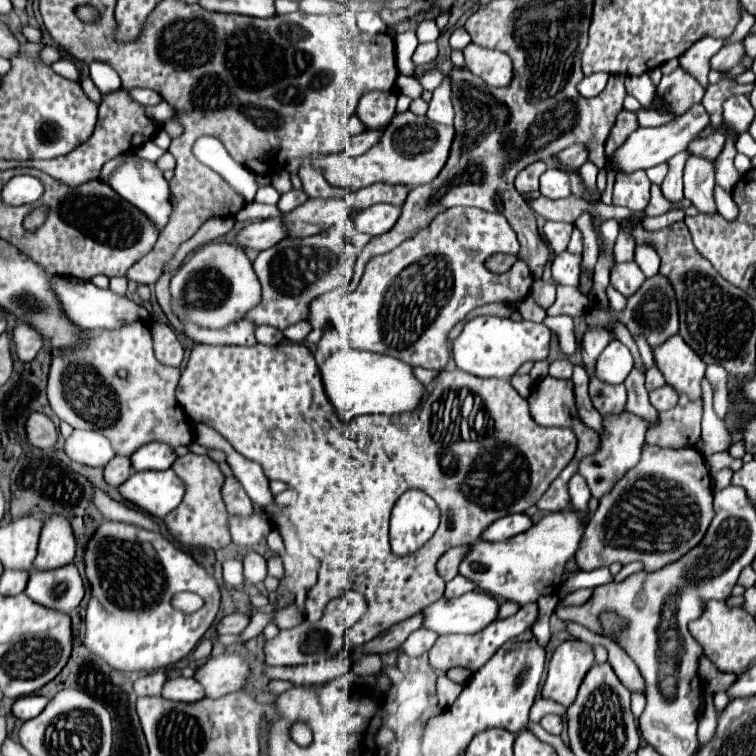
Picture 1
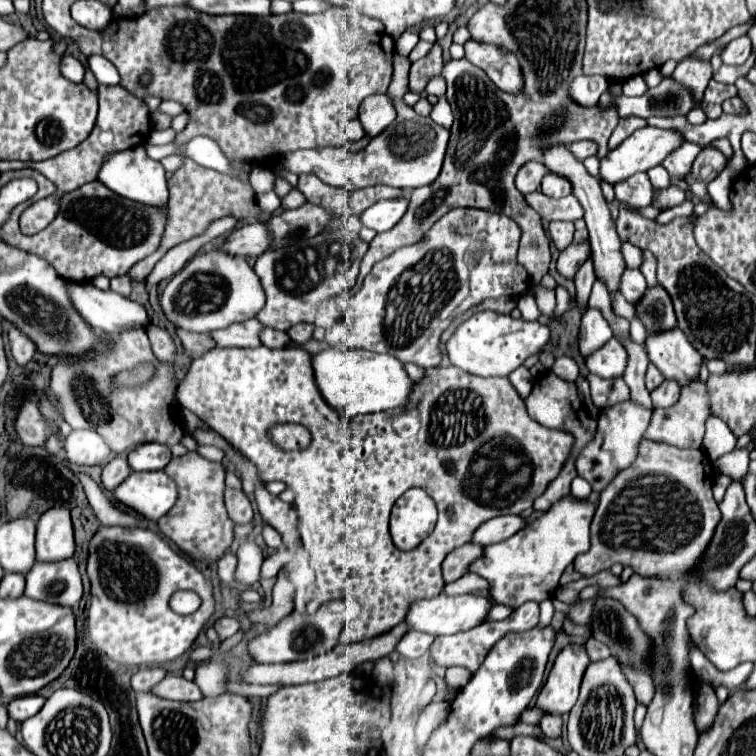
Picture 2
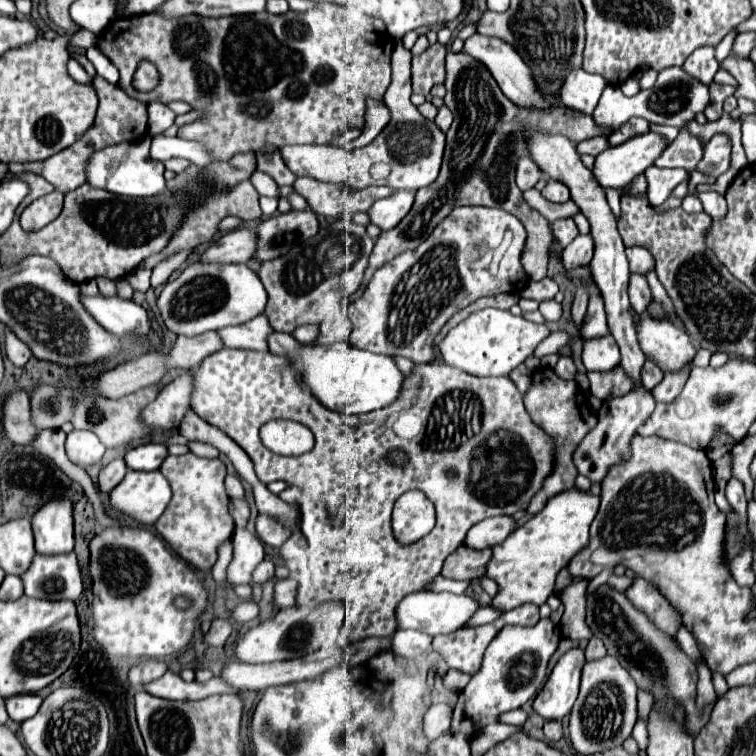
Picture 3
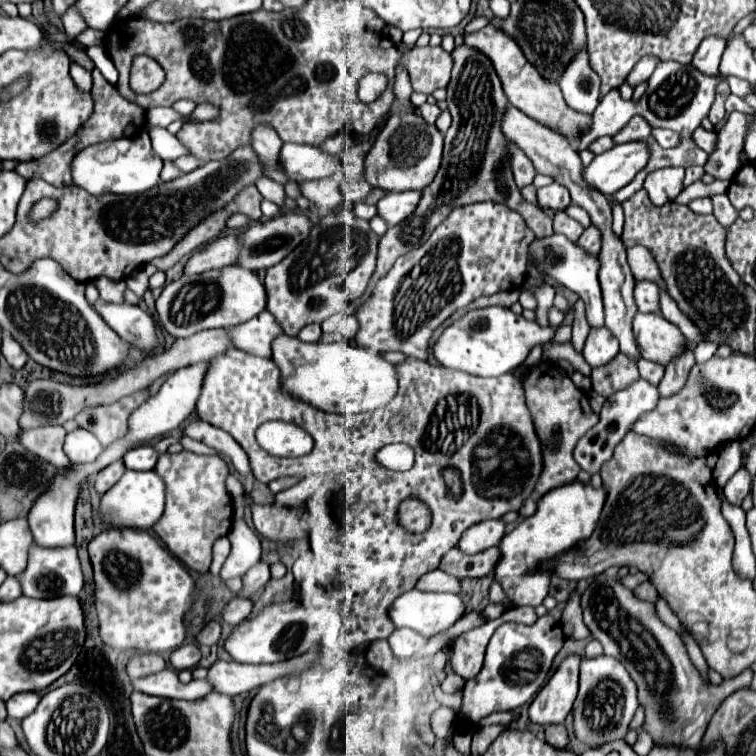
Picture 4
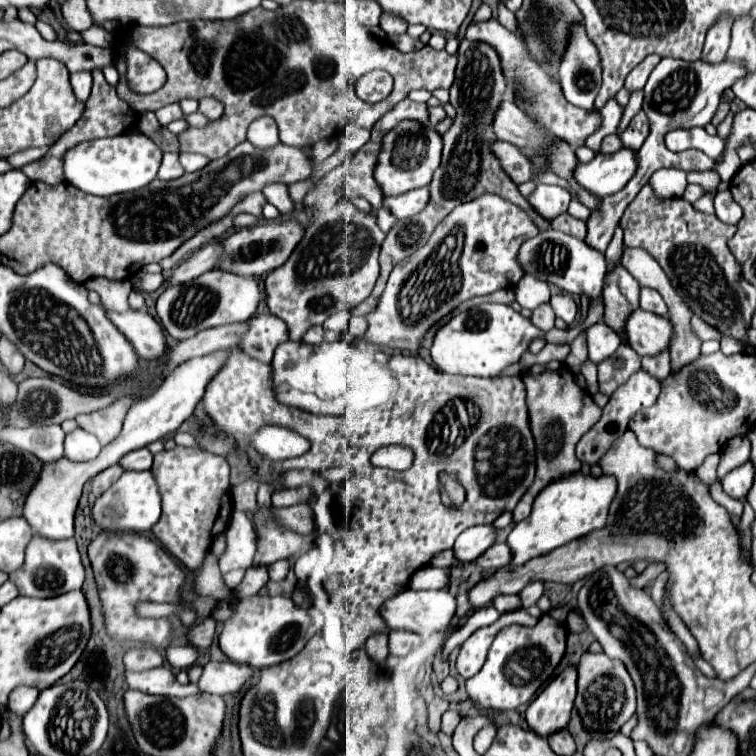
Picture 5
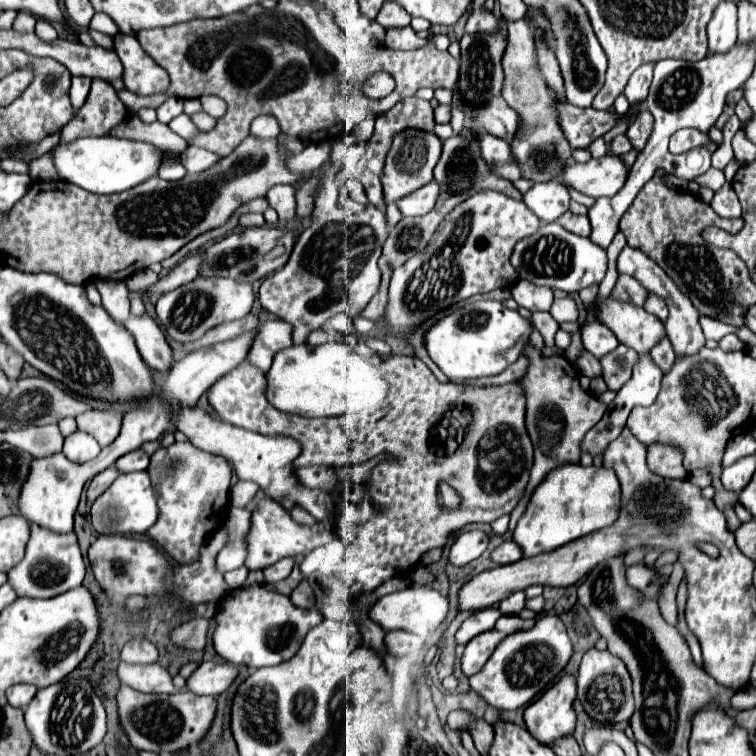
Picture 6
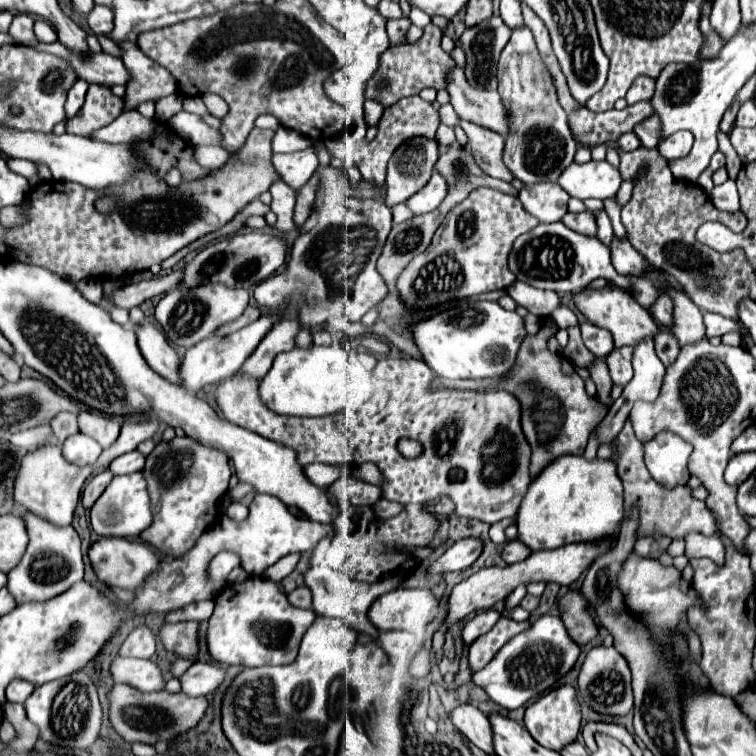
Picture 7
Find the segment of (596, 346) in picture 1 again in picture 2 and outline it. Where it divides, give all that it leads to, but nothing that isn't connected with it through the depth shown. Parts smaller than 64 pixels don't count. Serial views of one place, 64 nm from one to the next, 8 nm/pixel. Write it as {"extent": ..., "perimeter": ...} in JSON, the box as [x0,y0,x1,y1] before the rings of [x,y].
{"extent":[580,308,612,358],"perimeter":[[[588,308],[582,314],[582,326],[580,326],[580,354],[588,358],[592,352],[602,348],[612,338],[612,330],[600,310]]]}

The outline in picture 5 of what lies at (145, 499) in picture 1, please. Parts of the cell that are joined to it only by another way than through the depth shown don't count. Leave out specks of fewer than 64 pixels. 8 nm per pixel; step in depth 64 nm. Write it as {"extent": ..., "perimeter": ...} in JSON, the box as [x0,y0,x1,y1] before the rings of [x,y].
{"extent":[92,470,162,532],"perimeter":[[[126,470],[94,504],[92,516],[102,530],[126,530],[126,532],[148,532],[160,518],[162,500],[156,478],[152,472],[130,472]]]}

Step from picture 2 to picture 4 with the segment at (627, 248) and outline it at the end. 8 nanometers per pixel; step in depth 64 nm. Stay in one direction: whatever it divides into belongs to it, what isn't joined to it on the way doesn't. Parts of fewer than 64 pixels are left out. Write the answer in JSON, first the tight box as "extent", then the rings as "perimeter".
{"extent":[628,246,666,288],"perimeter":[[[644,246],[628,248],[628,264],[630,264],[632,274],[634,274],[636,280],[658,282],[662,288],[666,288],[662,278],[660,278],[660,270],[656,266],[656,260],[650,256],[648,248],[644,248]]]}

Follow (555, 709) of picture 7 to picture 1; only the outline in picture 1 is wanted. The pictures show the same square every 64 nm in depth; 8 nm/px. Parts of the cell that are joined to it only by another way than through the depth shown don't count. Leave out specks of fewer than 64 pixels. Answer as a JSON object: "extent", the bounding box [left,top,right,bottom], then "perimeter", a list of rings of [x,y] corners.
{"extent":[542,640,594,706],"perimeter":[[[566,640],[554,650],[548,664],[548,678],[542,688],[544,698],[552,698],[562,706],[574,702],[580,682],[594,666],[594,654],[586,654],[586,648],[590,646],[582,640]]]}

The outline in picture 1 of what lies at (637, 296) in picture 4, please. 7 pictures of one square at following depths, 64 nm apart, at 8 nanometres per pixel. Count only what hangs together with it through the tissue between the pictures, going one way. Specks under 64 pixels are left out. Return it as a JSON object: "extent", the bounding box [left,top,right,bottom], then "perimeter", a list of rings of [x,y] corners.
{"extent":[610,262,644,296],"perimeter":[[[616,262],[610,268],[610,284],[622,294],[622,296],[630,296],[632,292],[636,292],[640,288],[640,284],[644,282],[644,272],[638,268],[636,262]]]}

